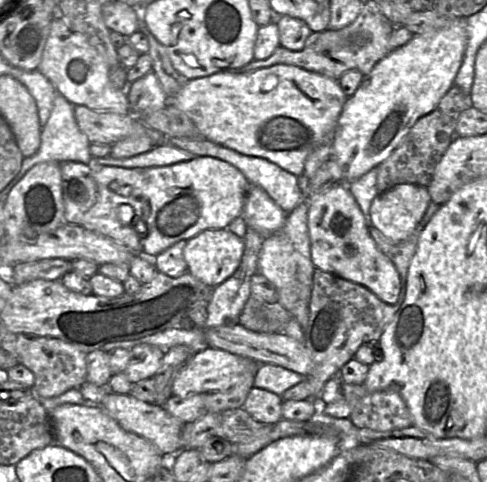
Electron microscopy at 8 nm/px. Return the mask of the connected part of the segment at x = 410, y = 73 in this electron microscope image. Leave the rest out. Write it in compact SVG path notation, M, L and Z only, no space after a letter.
M454 21L448 28L415 35L364 76L354 94L347 98L331 141L331 158L341 168L347 186L386 160L418 119L437 107L454 85L467 41L466 21Z

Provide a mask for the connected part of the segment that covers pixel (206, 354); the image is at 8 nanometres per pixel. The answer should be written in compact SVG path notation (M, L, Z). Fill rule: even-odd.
M207 348L195 353L181 368L172 384L172 395L180 398L188 398L197 394L223 392L233 387L247 372L256 369L257 364L246 357L230 352Z

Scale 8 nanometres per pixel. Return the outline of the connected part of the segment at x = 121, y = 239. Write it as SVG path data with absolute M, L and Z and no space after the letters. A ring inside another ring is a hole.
M210 156L167 166L93 166L97 197L80 225L153 260L173 244L206 229L223 229L242 215L250 182L233 165Z

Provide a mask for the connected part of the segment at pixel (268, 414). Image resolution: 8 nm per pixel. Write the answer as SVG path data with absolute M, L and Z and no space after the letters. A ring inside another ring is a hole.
M252 387L245 399L243 409L254 421L262 424L275 424L282 420L282 398L276 394Z

